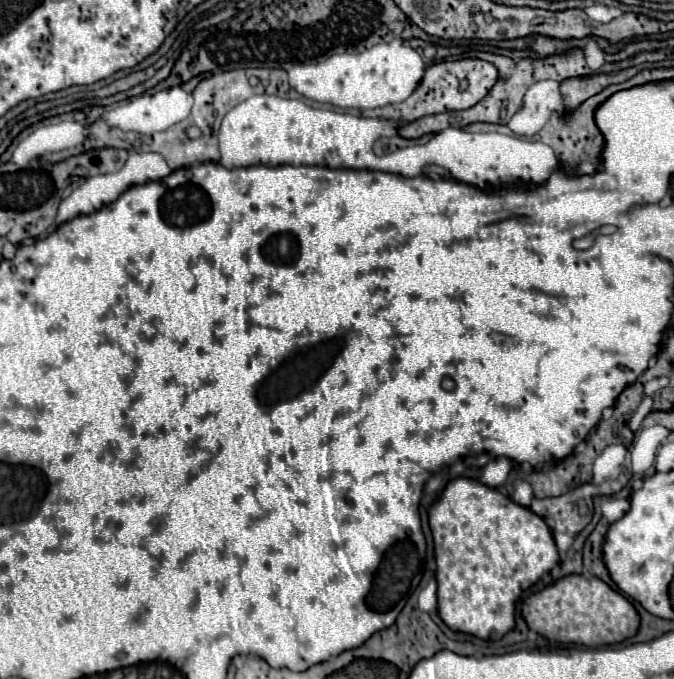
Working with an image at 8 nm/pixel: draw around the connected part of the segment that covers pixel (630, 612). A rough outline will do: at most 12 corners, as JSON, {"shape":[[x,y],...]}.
{"shape":[[596,576],[530,594],[522,616],[548,640],[606,646],[640,628]]}

